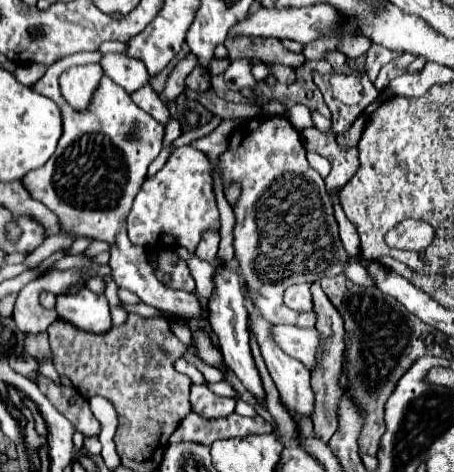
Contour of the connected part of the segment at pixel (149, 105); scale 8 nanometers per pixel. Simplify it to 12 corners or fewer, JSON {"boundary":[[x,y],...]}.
{"boundary":[[151,86],[137,90],[131,100],[163,126],[169,108]]}

